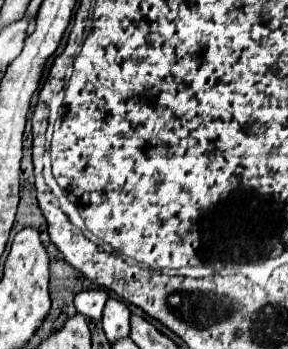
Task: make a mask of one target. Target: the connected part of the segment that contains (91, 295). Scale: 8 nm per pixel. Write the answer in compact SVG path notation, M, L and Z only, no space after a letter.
M90 289L90 291L80 291L74 297L74 307L78 313L82 313L88 319L100 321L102 319L102 309L108 299L108 293L104 289Z

